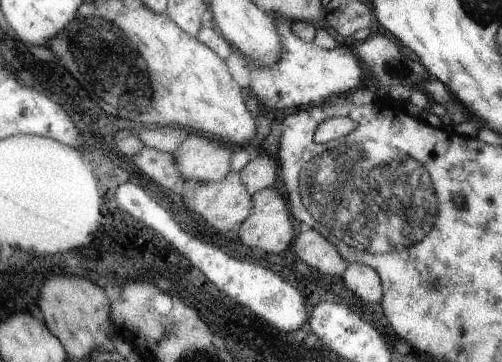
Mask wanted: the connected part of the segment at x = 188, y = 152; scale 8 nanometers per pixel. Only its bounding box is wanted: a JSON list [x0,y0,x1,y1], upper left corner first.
[173,134,233,182]

